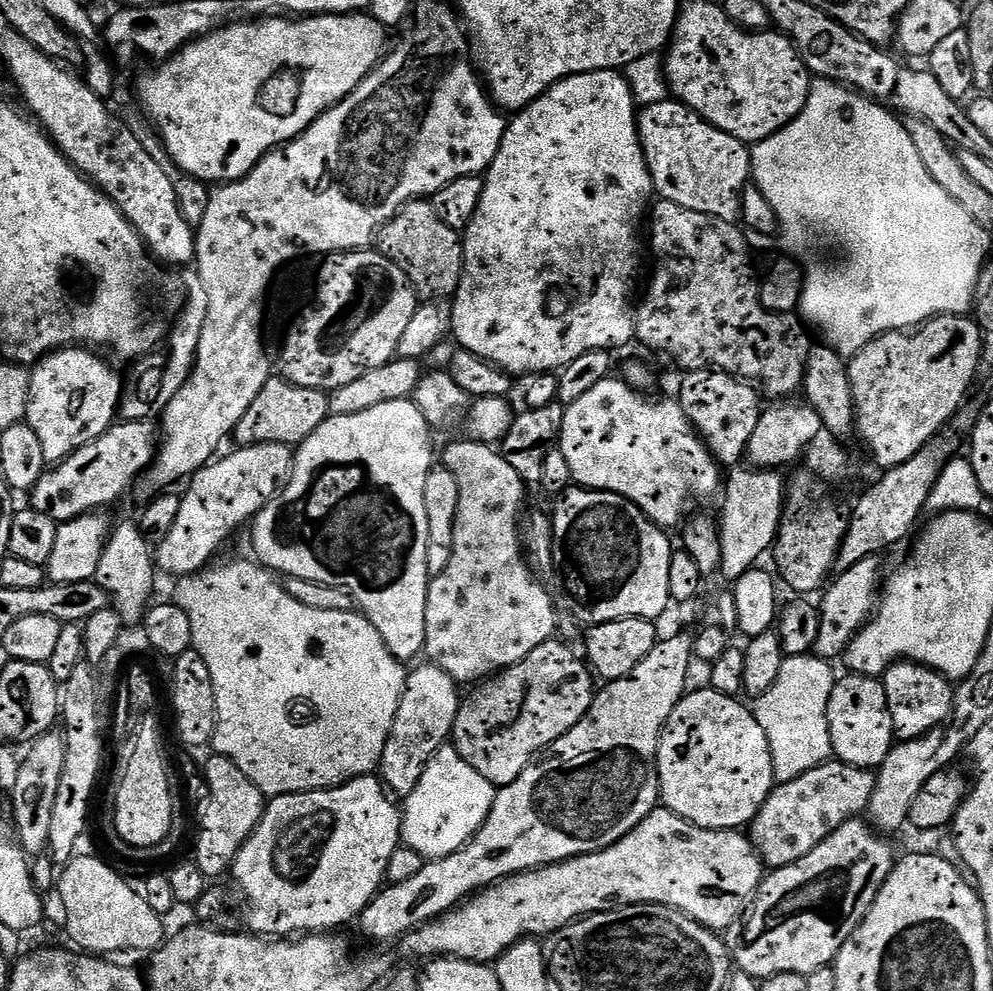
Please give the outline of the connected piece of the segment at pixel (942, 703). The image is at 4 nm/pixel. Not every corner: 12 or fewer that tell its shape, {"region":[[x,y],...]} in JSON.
{"region":[[924,664],[882,677],[897,741],[951,717],[954,688]]}

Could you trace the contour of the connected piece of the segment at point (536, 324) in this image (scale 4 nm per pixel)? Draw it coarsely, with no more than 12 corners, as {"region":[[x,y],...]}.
{"region":[[619,71],[507,121],[459,347],[519,378],[633,343],[652,175]]}

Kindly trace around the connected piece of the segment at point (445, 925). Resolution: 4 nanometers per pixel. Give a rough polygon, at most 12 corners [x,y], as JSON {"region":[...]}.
{"region":[[657,806],[618,842],[508,876],[407,932],[488,964],[625,904],[726,930],[755,896],[743,831]]}

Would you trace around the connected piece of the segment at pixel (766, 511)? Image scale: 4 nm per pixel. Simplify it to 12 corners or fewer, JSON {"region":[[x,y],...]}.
{"region":[[736,466],[722,488],[720,572],[735,582],[776,543],[779,471]]}

